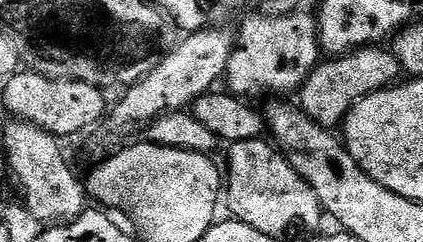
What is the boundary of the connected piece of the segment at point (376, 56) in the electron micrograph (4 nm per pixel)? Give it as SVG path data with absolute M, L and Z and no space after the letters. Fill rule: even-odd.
M370 46L349 52L346 56L326 59L318 63L308 80L299 89L299 107L317 124L336 129L358 102L372 92L388 88L402 79L397 55L385 46Z

